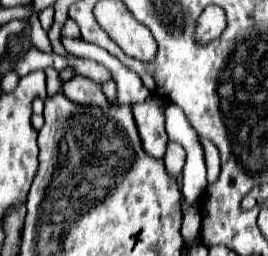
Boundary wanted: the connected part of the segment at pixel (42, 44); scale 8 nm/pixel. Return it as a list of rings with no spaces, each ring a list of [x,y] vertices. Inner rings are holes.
[[[39,16],[36,17],[36,21],[30,21],[30,29],[32,29],[32,33],[30,33],[32,43],[34,43],[40,51],[52,51],[46,33],[42,33],[42,25],[40,25]]]

